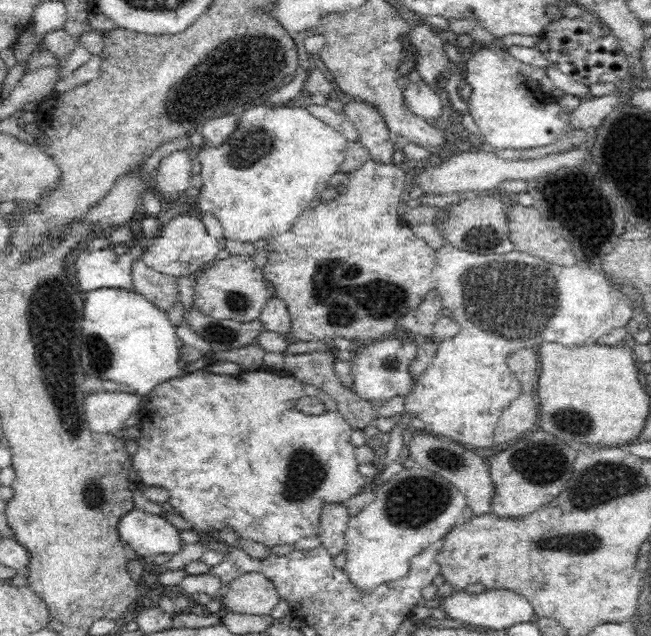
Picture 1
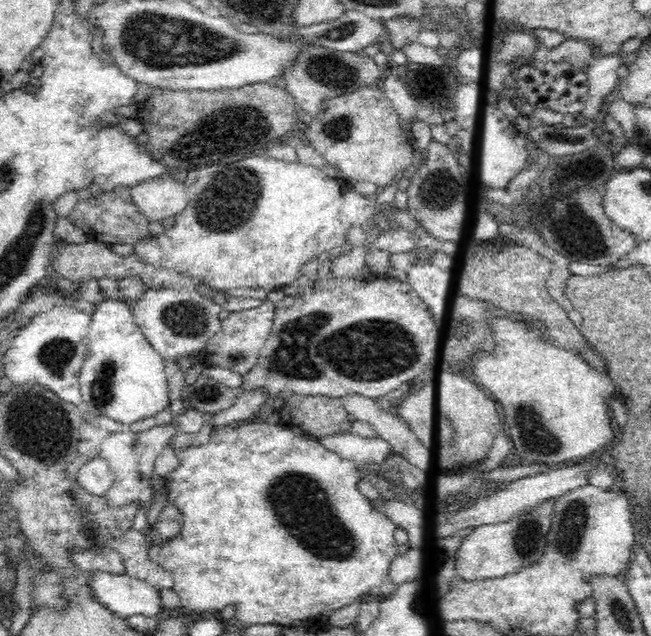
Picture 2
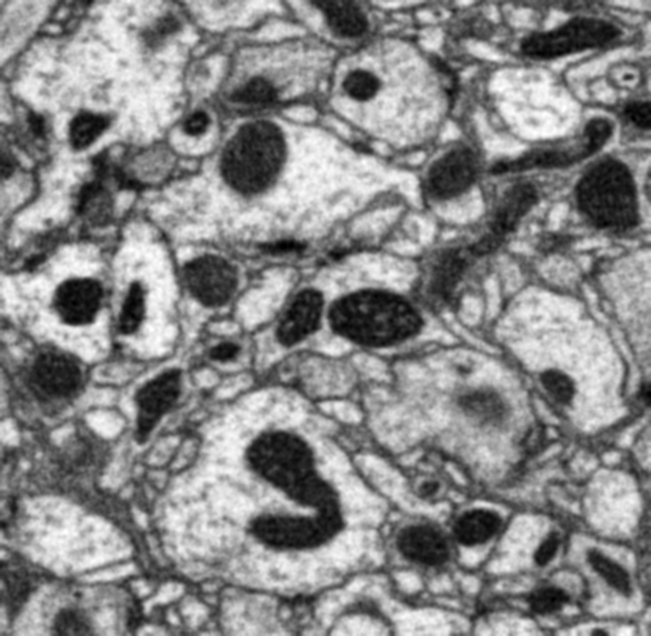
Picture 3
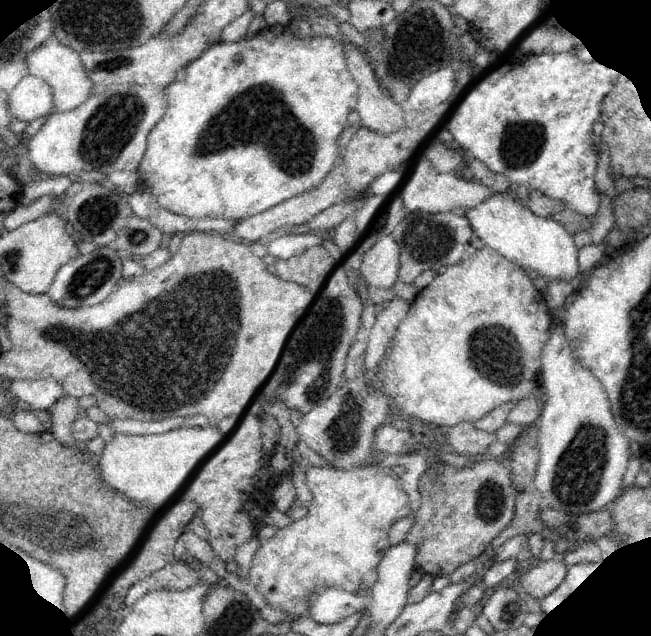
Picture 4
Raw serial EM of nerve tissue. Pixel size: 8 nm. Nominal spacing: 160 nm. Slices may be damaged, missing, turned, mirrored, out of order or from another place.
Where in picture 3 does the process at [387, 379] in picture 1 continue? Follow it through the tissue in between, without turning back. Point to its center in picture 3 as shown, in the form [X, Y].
[344, 411]

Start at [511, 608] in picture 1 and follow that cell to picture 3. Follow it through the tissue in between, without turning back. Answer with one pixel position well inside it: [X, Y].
[413, 625]

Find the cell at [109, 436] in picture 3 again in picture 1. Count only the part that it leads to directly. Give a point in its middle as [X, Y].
[106, 412]

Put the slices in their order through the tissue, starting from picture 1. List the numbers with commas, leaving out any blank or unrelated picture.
1, 2, 3, 4

